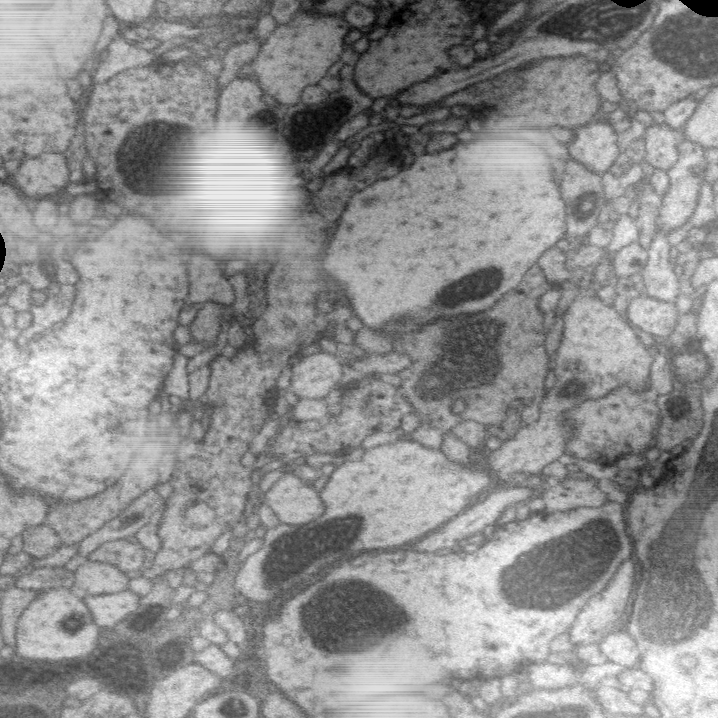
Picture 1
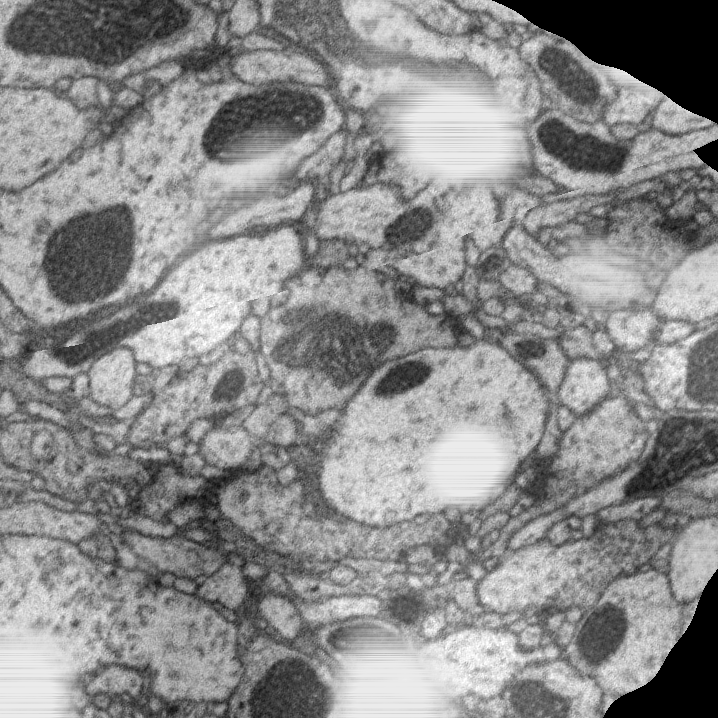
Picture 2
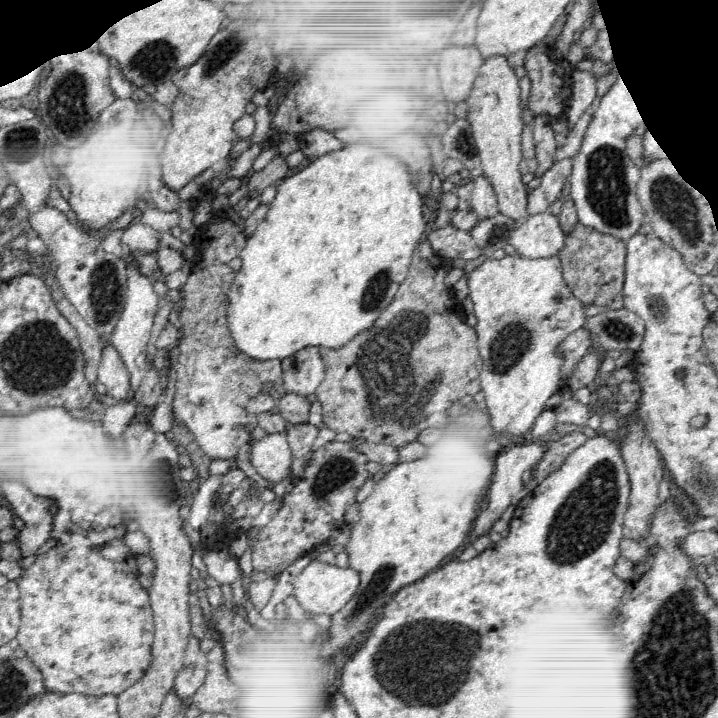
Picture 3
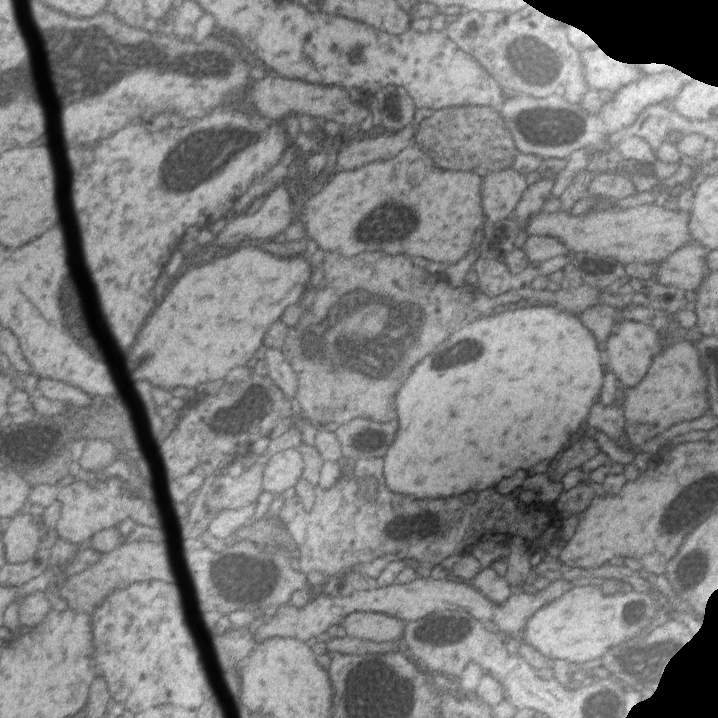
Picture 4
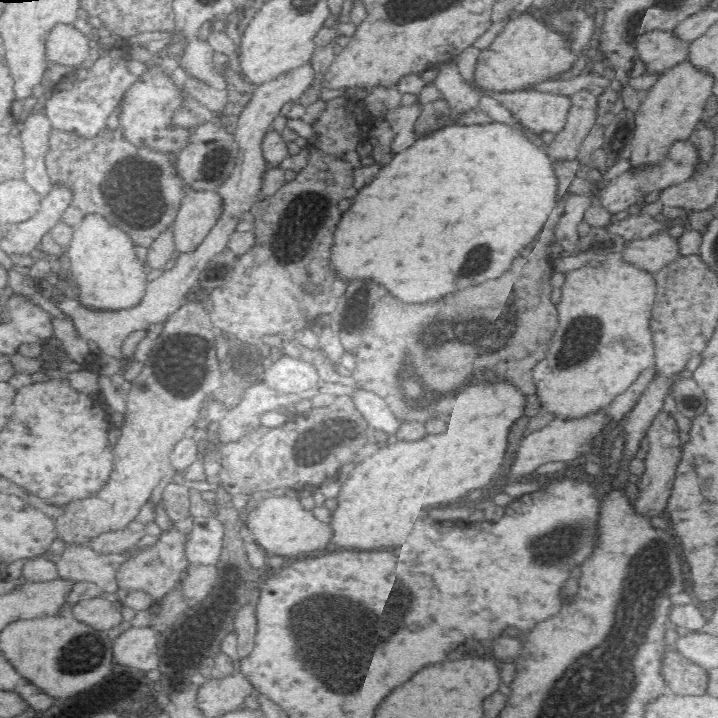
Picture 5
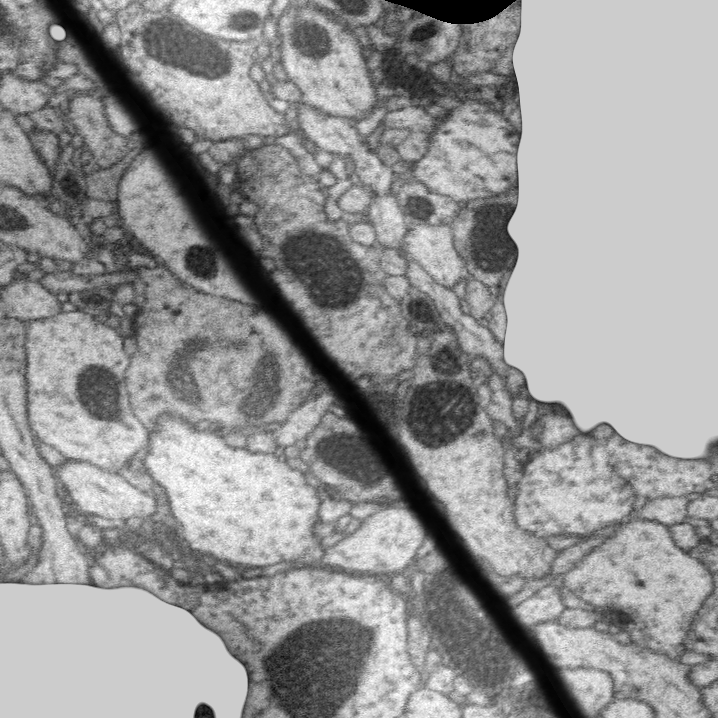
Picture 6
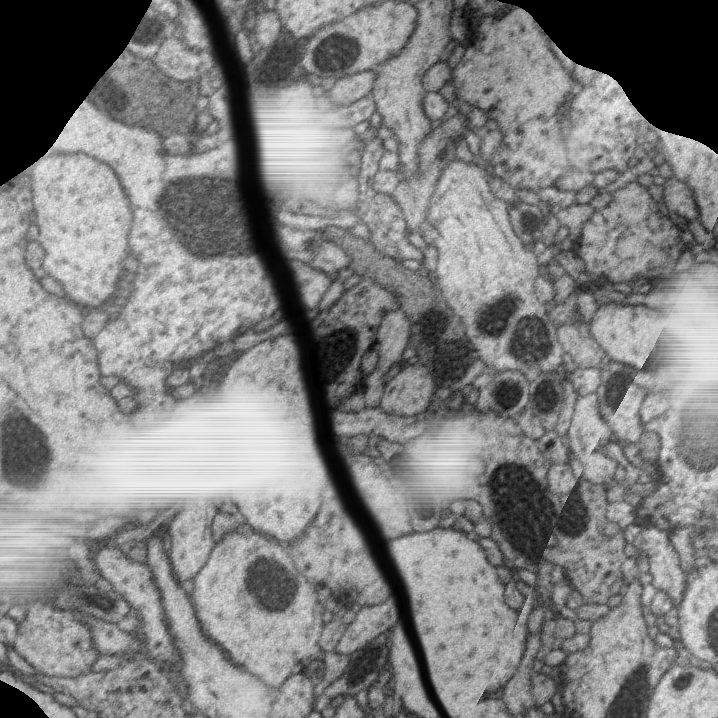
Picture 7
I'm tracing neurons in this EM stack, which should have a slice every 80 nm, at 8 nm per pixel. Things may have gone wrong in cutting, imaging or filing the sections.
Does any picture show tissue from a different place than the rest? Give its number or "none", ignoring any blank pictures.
none

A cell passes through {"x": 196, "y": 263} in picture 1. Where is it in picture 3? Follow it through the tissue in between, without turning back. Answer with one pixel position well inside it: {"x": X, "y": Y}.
{"x": 137, "y": 439}

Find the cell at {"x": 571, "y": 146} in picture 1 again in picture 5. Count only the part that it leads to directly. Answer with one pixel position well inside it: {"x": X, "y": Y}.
{"x": 538, "y": 112}

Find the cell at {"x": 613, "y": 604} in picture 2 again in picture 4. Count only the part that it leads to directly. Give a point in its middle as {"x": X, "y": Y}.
{"x": 717, "y": 572}

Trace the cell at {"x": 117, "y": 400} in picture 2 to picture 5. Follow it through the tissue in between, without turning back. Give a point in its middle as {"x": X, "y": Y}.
{"x": 281, "y": 525}

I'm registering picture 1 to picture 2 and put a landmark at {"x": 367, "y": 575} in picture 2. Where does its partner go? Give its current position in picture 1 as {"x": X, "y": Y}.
{"x": 313, "y": 183}

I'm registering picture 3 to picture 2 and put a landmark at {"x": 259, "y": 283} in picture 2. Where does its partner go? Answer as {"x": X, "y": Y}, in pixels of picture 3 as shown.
{"x": 420, "y": 488}

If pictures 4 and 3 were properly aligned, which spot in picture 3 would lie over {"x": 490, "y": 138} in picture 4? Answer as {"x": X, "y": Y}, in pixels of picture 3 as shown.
{"x": 600, "y": 241}

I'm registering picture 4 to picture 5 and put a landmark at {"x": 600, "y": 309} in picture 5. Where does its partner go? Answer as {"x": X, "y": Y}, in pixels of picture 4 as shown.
{"x": 434, "y": 209}

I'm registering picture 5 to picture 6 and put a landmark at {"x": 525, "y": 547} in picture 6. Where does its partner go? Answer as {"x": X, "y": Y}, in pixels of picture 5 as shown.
{"x": 100, "y": 498}

